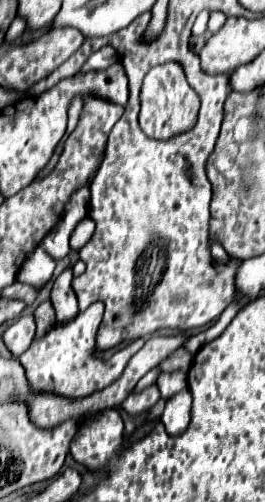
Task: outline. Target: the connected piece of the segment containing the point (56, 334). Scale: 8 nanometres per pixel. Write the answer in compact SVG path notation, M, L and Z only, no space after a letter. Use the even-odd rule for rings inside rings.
M95 301L83 313L73 317L71 321L55 325L43 337L39 337L31 343L31 347L19 357L19 361L25 369L27 383L33 391L55 393L55 395L63 395L67 399L79 399L79 397L105 389L121 375L127 361L141 349L141 339L137 339L131 345L127 345L125 349L117 351L109 359L101 359L95 355L97 329L102 322L104 309L103 302Z

